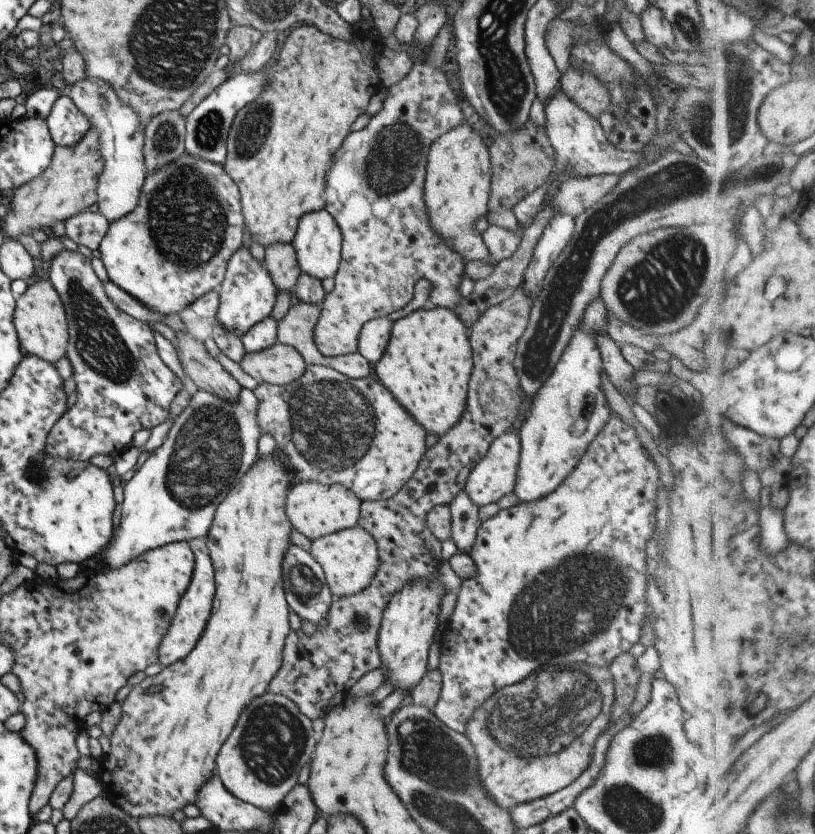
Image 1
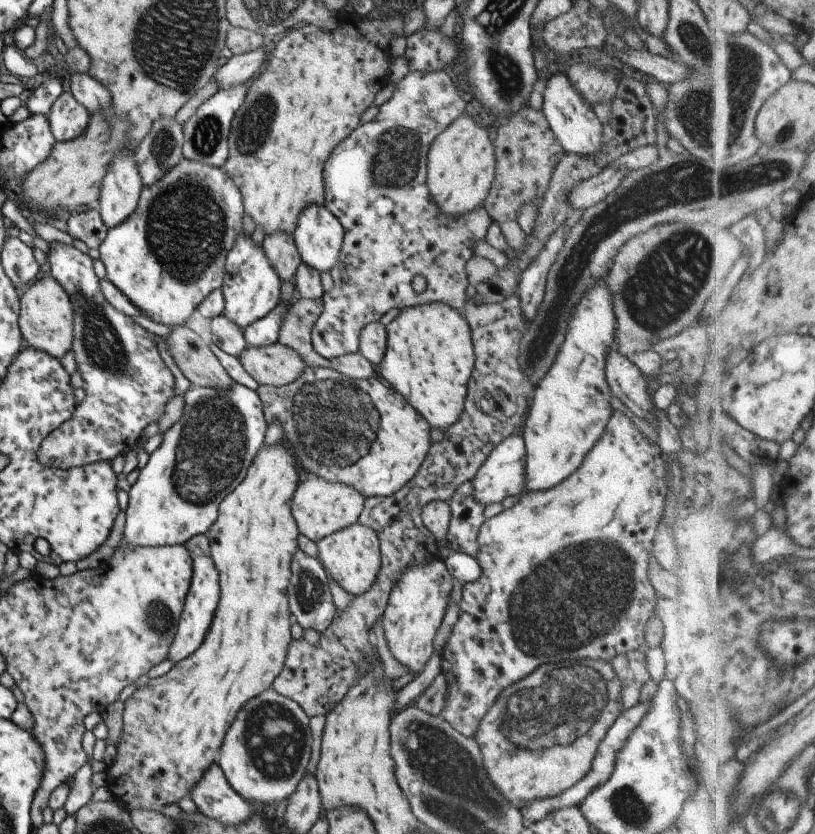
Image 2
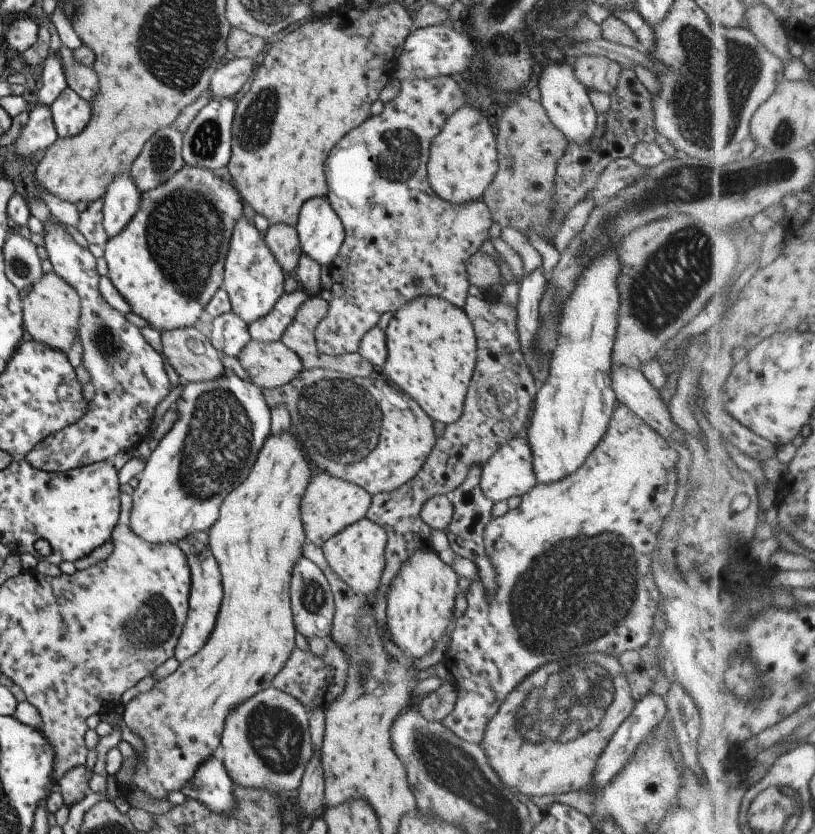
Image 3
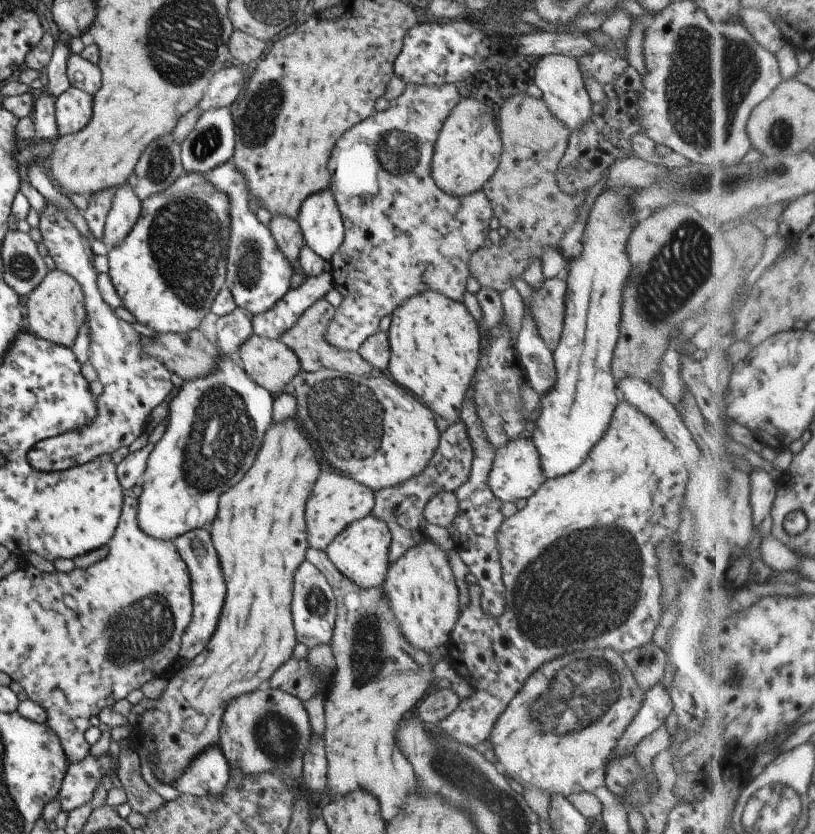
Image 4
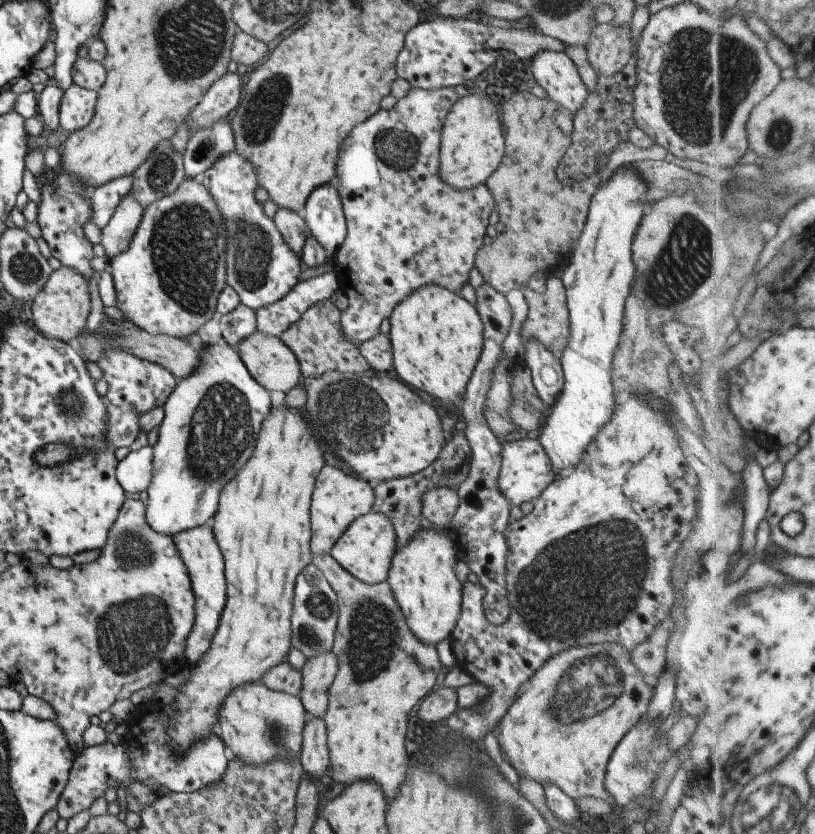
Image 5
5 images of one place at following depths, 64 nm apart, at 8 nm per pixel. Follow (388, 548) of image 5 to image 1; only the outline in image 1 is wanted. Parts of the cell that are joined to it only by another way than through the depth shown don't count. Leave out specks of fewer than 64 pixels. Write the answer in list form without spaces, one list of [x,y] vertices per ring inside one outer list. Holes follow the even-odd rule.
[[[362,524],[313,540],[309,553],[320,563],[326,584],[338,599],[362,592],[376,576],[380,564],[376,540]]]

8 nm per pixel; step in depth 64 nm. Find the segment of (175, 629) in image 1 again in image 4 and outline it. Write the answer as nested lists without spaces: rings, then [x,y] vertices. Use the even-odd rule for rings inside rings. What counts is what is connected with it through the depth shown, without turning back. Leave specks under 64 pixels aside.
[[[208,529],[192,530],[173,541],[184,563],[188,566],[193,605],[191,622],[182,636],[181,648],[177,655],[178,661],[181,661],[182,664],[186,664],[194,656],[198,656],[206,648],[206,640],[210,642],[210,638],[212,638],[212,634],[216,630],[218,616],[220,616],[220,610],[222,610],[222,604],[224,604],[224,596],[226,596],[227,592],[218,556],[216,556],[216,552],[212,548],[210,534],[206,530]]]

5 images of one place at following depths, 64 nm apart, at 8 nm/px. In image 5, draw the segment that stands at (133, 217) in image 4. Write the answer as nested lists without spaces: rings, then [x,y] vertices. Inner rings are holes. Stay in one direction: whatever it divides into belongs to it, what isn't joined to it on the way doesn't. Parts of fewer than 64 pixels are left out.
[[[132,194],[125,195],[119,201],[112,219],[102,229],[102,242],[106,250],[106,258],[111,261],[121,251],[129,247],[130,240],[144,215],[144,208]]]

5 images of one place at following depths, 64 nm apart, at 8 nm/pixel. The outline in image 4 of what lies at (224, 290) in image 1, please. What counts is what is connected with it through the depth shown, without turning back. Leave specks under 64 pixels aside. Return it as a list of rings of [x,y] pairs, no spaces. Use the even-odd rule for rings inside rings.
[[[232,160],[218,166],[215,170],[204,174],[205,178],[217,189],[228,194],[231,200],[230,212],[230,237],[229,250],[227,253],[227,276],[225,285],[230,290],[238,309],[247,311],[252,317],[264,314],[276,305],[290,290],[290,279],[294,272],[298,272],[297,267],[292,268],[285,257],[277,250],[269,226],[261,224],[256,213],[253,214],[248,208],[248,201],[251,198],[245,182],[244,176],[233,166]]]

